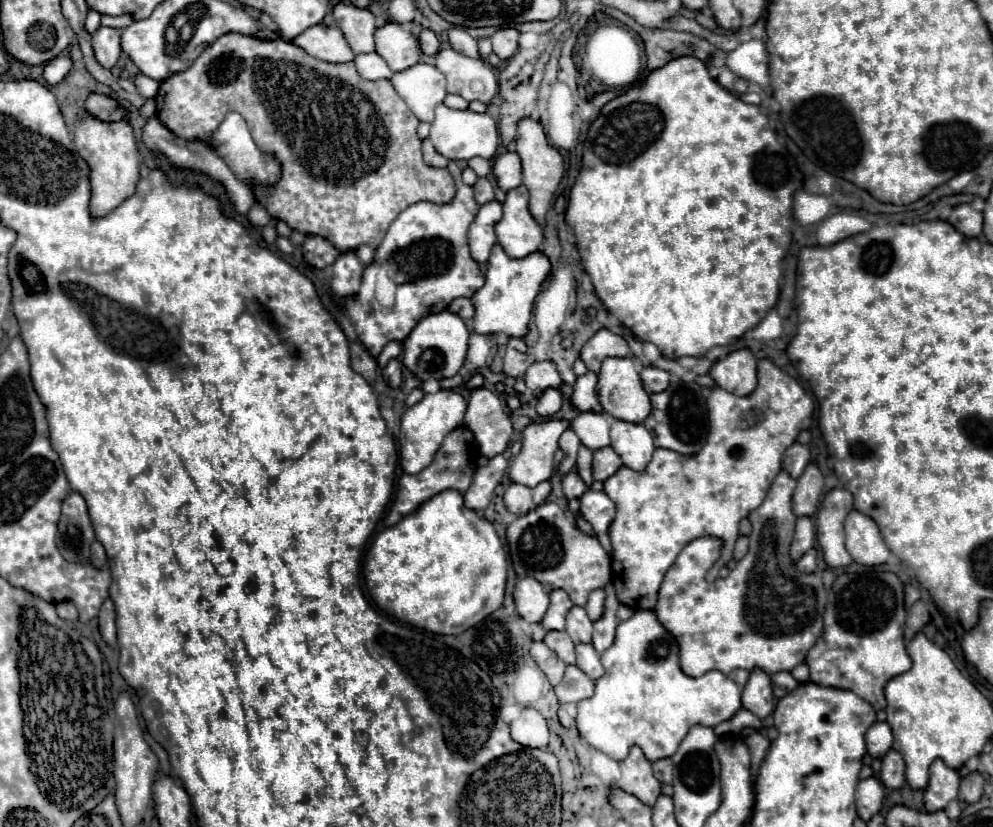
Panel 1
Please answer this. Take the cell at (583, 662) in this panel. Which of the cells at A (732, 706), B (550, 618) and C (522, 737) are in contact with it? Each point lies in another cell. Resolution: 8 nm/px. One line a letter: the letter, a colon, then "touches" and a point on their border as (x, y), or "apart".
A: touches (602, 674)
B: apart
C: apart

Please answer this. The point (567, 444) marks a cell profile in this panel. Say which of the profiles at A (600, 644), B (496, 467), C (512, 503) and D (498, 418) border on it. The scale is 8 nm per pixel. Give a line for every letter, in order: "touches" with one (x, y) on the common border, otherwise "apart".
A: apart
B: apart
C: apart
D: apart

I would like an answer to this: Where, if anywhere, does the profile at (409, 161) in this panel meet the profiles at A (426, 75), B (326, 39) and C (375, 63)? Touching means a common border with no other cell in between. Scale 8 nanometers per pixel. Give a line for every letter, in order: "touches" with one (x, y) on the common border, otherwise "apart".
A: touches (403, 100)
B: touches (318, 58)
C: touches (375, 80)

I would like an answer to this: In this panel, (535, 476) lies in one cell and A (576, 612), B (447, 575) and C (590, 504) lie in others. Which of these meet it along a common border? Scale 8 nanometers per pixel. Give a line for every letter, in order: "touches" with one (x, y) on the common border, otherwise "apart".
A: apart
B: apart
C: apart

